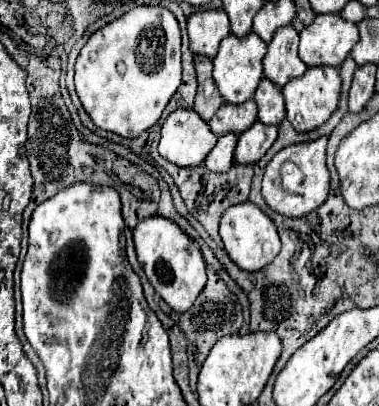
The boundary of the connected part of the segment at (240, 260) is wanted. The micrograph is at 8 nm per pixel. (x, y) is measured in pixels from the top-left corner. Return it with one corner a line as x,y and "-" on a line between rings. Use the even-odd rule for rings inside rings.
238,203
224,211
220,221
220,237
230,259
244,271
260,271
280,253
280,237
274,223
266,213
262,213
254,203

